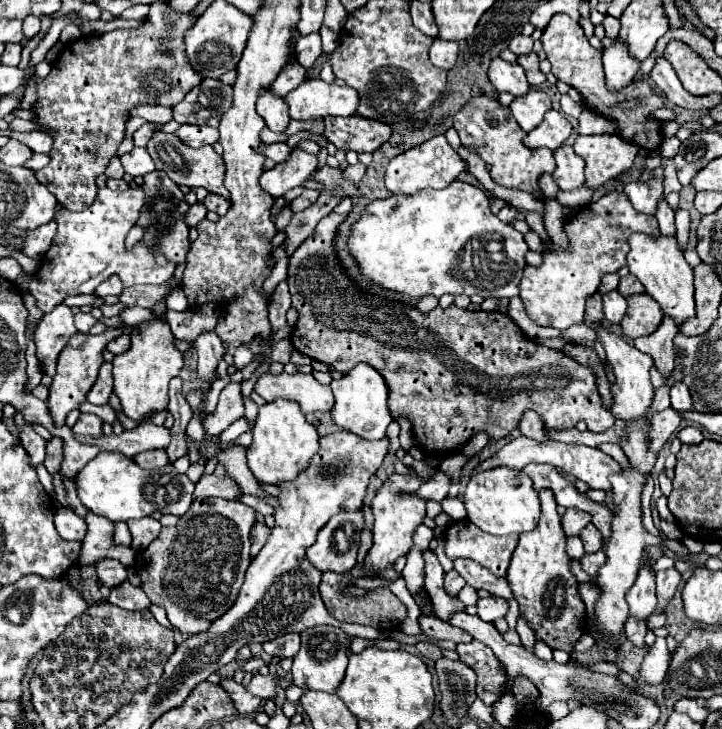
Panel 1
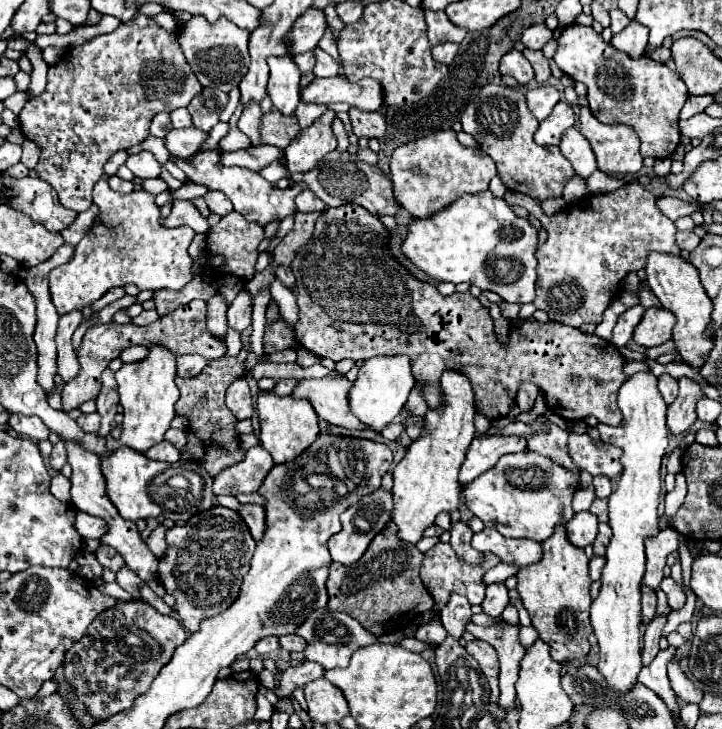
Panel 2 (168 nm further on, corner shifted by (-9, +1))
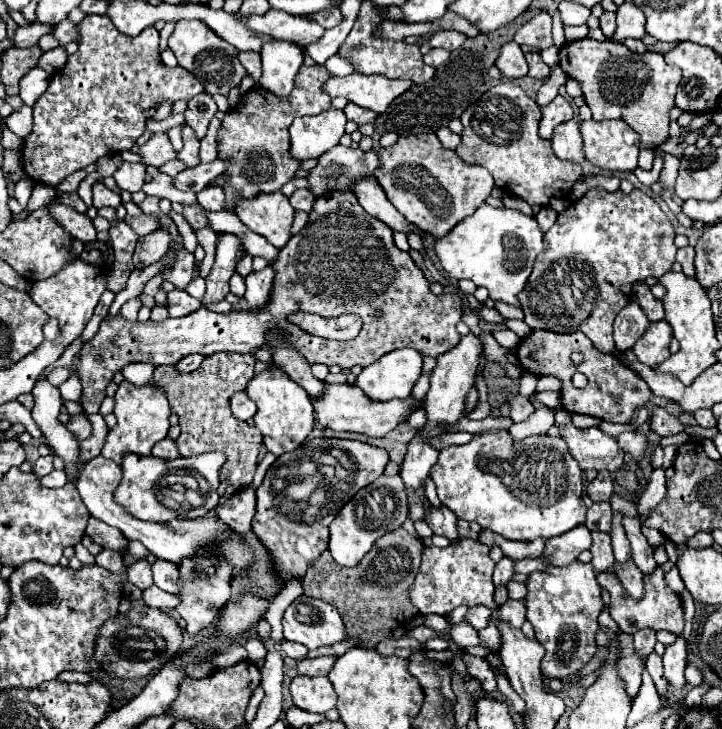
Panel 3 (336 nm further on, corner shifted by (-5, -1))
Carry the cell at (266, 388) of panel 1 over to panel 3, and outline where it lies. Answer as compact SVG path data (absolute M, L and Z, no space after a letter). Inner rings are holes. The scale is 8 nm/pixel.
M327 384L327 392L319 396L319 400L313 400L315 418L325 428L331 428L335 432L357 432L371 438L381 438L387 432L395 430L399 420L407 418L413 408L413 400L389 400L389 402L377 402L365 396L365 392L351 384Z

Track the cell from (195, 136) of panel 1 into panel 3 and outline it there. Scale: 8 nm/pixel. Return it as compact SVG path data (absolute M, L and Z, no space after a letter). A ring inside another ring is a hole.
M157 132L153 134L141 148L139 148L139 154L143 156L145 164L147 166L163 166L165 162L169 160L175 160L177 158L177 150L173 148L169 136L165 132Z

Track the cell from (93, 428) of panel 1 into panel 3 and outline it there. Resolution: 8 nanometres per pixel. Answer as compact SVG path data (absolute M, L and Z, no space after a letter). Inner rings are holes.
M71 416L71 420L67 422L67 428L79 438L79 440L85 440L89 438L91 434L91 422L87 420L87 416Z

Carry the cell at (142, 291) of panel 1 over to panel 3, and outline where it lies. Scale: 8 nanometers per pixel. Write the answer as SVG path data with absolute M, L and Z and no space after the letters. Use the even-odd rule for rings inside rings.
M173 290L167 294L167 300L169 300L169 306L167 306L167 312L169 316L177 318L177 316L187 316L191 312L195 312L201 302L193 296L189 296L185 290Z

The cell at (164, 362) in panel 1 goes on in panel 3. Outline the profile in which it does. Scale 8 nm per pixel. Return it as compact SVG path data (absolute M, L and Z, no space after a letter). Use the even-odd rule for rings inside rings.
M123 380L115 392L115 418L117 418L117 426L113 430L109 430L107 438L105 438L105 446L101 450L101 456L111 458L115 462L121 464L121 456L125 452L133 452L133 454L149 454L151 456L151 448L163 440L167 436L169 430L169 402L167 402L167 394L163 390L159 390L159 386L153 386L151 382L145 386L135 386L127 380Z

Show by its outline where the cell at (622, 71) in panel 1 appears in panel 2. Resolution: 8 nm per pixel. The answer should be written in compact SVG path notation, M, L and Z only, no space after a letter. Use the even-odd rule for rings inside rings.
M631 20L625 30L621 30L619 34L613 34L611 44L617 50L627 52L631 58L641 58L647 50L647 28L637 20Z

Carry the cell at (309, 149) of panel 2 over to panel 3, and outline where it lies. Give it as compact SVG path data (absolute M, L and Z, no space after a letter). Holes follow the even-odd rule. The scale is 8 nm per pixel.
M327 110L317 116L299 116L293 120L289 134L291 134L291 148L289 154L303 162L309 158L319 158L327 148L339 144L341 136L345 134L347 118L341 110Z

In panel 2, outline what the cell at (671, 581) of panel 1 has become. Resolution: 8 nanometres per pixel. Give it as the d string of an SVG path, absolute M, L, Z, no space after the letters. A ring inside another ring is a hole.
M661 616L661 618L655 618L653 622L649 622L649 626L645 630L645 636L643 636L643 650L641 650L643 666L649 666L651 660L657 656L659 638L661 638L661 630L663 630L665 622L667 622L667 616Z

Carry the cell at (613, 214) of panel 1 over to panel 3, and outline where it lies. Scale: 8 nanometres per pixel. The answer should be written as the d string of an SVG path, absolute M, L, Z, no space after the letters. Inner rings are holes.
M601 188L589 190L583 198L579 198L561 212L557 216L557 222L545 234L547 248L535 258L525 292L519 294L519 300L523 304L521 310L525 312L525 322L531 328L543 328L559 334L583 332L589 336L597 350L615 354L613 320L619 310L629 302L633 282L645 280L649 276L661 278L667 270L671 270L677 252L673 238L675 230L671 222L649 194L637 188L631 194L625 194L621 190L605 192Z

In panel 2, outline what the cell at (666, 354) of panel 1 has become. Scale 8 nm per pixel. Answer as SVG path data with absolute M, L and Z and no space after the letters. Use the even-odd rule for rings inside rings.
M661 376L659 378L659 392L661 392L665 404L671 404L673 398L677 396L677 380L673 380L671 376Z

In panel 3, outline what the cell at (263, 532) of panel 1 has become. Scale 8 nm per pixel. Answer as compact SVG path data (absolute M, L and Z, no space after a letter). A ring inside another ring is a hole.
M243 488L239 490L227 506L217 510L219 520L223 520L229 528L245 536L251 530L251 520L255 516L255 490L253 488Z

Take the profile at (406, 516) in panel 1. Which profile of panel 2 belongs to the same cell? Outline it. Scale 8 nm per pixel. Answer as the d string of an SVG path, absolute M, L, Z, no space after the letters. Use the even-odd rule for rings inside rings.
M445 370L439 378L439 388L443 390L441 404L427 410L421 436L413 440L405 452L405 458L393 470L393 522L399 528L399 538L409 544L417 544L421 540L423 530L433 524L439 512L457 510L461 502L461 486L457 474L475 436L475 394L469 378L463 372Z

